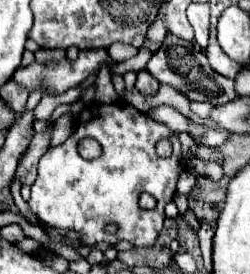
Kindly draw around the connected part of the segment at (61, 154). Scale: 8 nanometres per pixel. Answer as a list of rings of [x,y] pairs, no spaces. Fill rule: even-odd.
[[[92,101],[84,107],[78,119],[80,125],[72,135],[96,139],[104,153],[90,161],[82,159],[76,143],[72,143],[72,135],[64,145],[50,147],[38,163],[38,177],[28,201],[30,211],[50,227],[80,231],[84,245],[96,245],[102,241],[108,245],[130,241],[134,247],[154,245],[164,223],[164,205],[172,201],[176,179],[184,169],[178,139],[168,127],[154,123],[130,105],[104,105]],[[162,139],[168,139],[174,147],[168,159],[162,159],[156,153],[156,143]],[[144,191],[156,197],[156,209],[144,211],[138,207],[138,197]],[[106,223],[118,223],[118,233],[108,235],[104,231]]]

